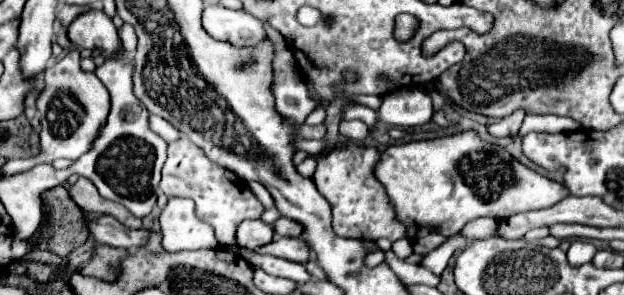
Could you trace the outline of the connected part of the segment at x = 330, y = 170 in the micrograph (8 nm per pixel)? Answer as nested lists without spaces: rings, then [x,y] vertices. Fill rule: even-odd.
[[[359,142],[343,144],[319,156],[313,182],[317,184],[325,200],[331,204],[333,230],[337,236],[357,238],[357,240],[389,238],[391,242],[407,238],[405,224],[397,220],[383,184],[375,178],[375,166],[379,162],[379,156],[381,152],[377,148]]]

